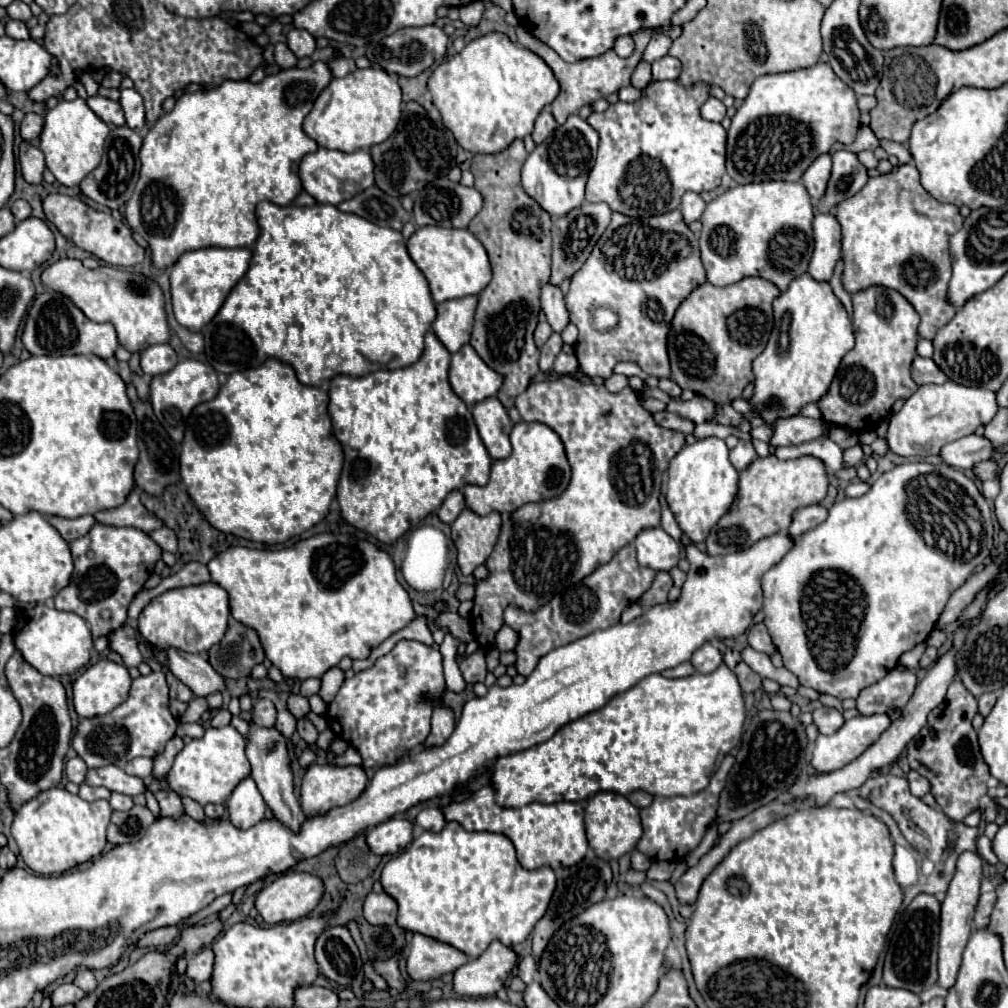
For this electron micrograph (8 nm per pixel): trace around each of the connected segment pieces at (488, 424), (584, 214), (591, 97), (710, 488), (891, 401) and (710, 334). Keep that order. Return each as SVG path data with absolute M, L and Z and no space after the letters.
M489 397L473 407L473 419L491 459L505 459L511 453L509 431L513 427L505 407L497 397Z
M583 203L581 207L569 211L565 217L553 221L553 265L551 265L551 285L561 287L565 279L571 279L581 265L585 265L589 253L593 251L597 239L603 235L611 221L611 209L605 203Z
M521 25L517 27L515 33L517 33L519 45L523 45L525 49L533 51L535 55L539 55L539 57L553 69L553 73L555 73L555 77L557 77L557 81L559 81L559 85L561 85L561 93L559 93L557 99L553 101L551 113L553 113L555 121L557 121L559 125L563 125L565 119L567 119L569 115L577 113L583 105L591 105L591 103L595 103L597 99L605 99L605 97L609 97L611 93L617 93L619 89L627 87L633 69L635 69L637 63L641 61L641 53L643 53L645 45L649 43L649 39L651 39L653 35L657 35L657 33L661 33L661 31L659 31L659 29L639 29L639 31L637 31L637 47L635 47L635 53L633 53L631 57L627 57L627 59L621 59L621 57L611 49L611 51L599 55L599 57L583 59L583 61L577 61L577 63L567 63L567 61L563 61L551 47L547 47L547 45L541 43L539 39L535 39L535 37L533 37L525 27L521 27Z
M717 437L699 439L693 445L685 445L671 459L667 469L665 497L679 527L693 543L705 541L711 527L729 511L729 505L737 493L737 477L739 473L729 463L729 449L725 441Z
M869 287L857 291L853 297L853 329L855 347L843 357L841 367L827 395L817 401L827 423L833 423L845 431L875 431L889 415L899 399L917 391L917 385L909 377L909 367L915 357L919 315L909 301L887 287Z
M747 277L727 287L699 285L677 309L667 337L673 381L711 399L717 407L733 403L753 381L751 361L765 349L773 325L773 299L779 289L761 279Z

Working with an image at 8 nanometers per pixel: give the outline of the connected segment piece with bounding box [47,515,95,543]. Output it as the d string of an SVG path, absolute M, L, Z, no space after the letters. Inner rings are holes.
M83 515L83 517L77 517L77 519L63 519L63 517L47 517L47 521L59 531L59 535L71 543L79 537L83 537L95 523L93 515Z

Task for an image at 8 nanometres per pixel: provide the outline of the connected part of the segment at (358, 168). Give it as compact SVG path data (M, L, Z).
M319 147L315 153L309 153L301 159L299 177L301 177L303 189L311 197L315 197L317 203L339 205L341 201L347 201L349 197L355 197L357 193L373 185L373 161L369 151L365 149L355 153L343 153L343 151L331 151L331 149Z

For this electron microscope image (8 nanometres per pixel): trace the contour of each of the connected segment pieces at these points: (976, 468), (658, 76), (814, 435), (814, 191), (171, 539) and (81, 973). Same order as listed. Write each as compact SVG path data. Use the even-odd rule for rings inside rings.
M985 459L985 461L979 461L977 465L973 465L973 473L981 481L999 479L999 467L997 467L997 463L993 459Z
M665 55L653 63L653 81L677 79L679 73L681 73L681 63L679 63L679 59L675 59L671 55Z
M797 415L789 419L777 419L769 445L789 447L789 445L801 445L805 441L819 439L819 437L829 437L829 429L819 419Z
M825 153L817 157L817 161L813 161L813 165L809 165L809 169L801 177L801 183L807 187L815 208L826 191L829 173L831 173L831 155Z
M169 527L155 529L153 533L149 533L149 537L151 537L163 551L171 551L171 553L177 551L177 537L175 537L175 533L173 533Z
M77 969L77 977L73 983L81 987L85 993L93 993L93 989L97 987L97 981L89 969Z

